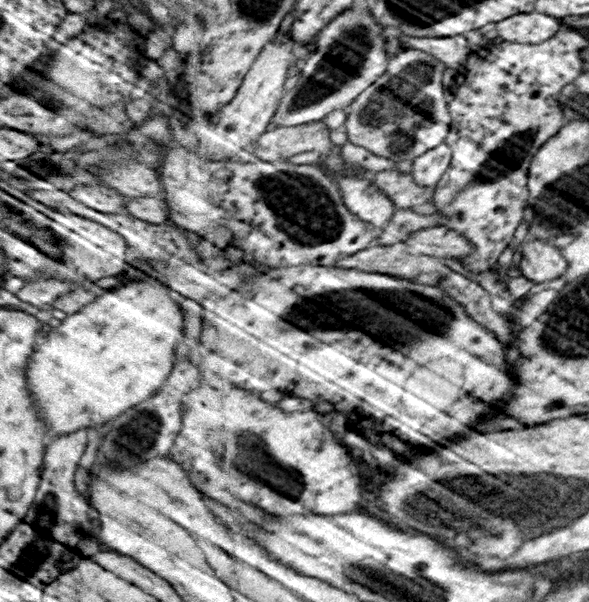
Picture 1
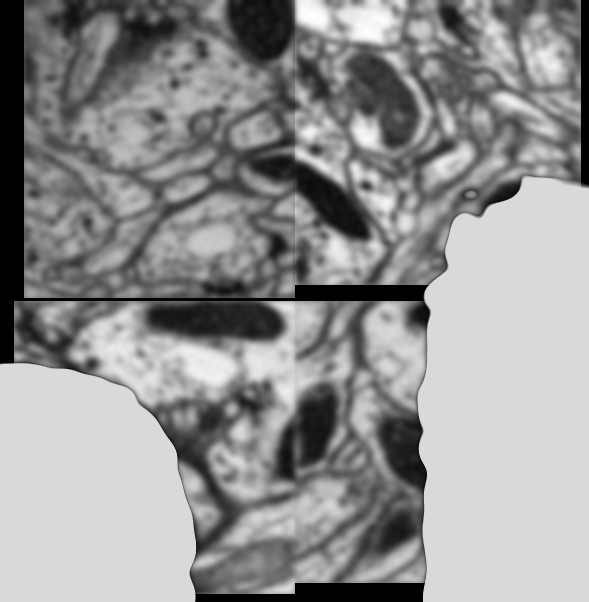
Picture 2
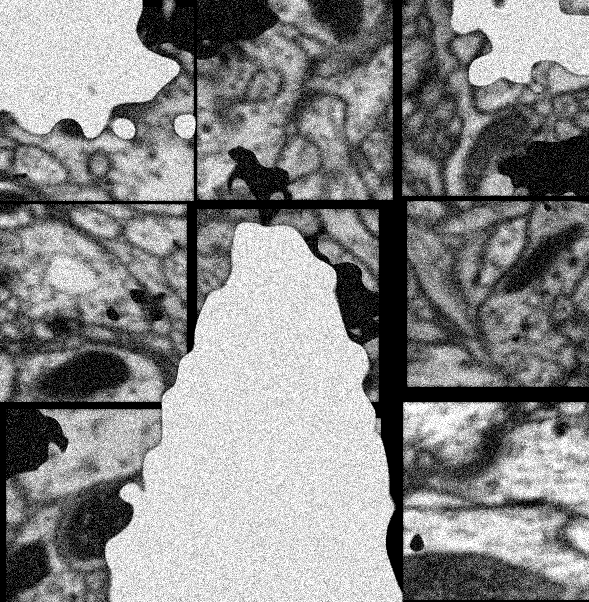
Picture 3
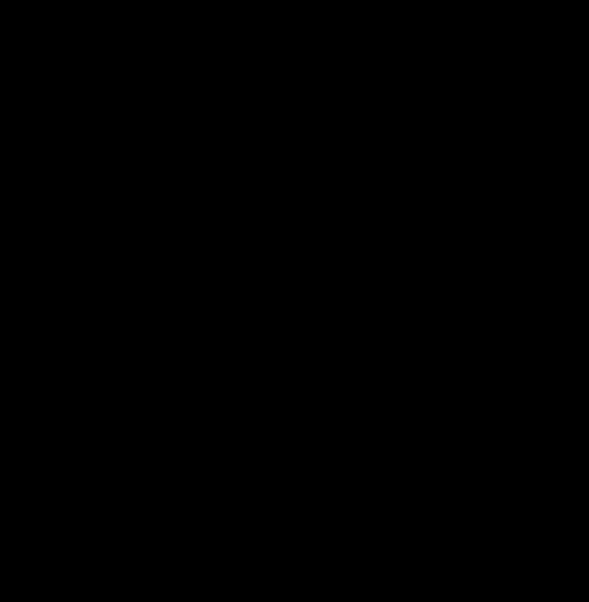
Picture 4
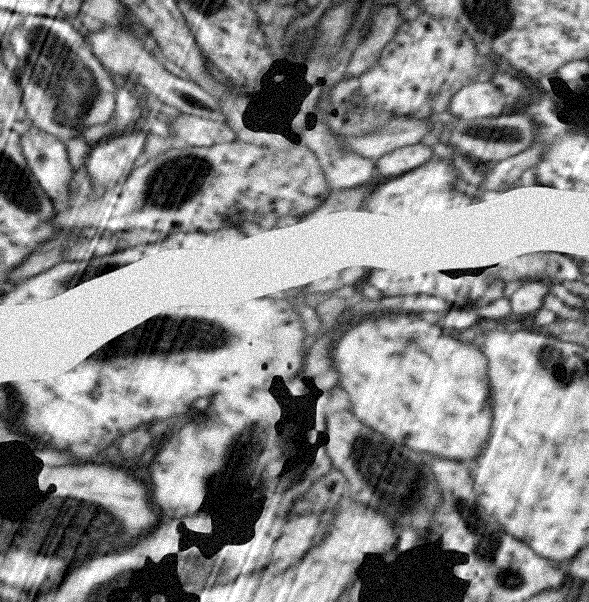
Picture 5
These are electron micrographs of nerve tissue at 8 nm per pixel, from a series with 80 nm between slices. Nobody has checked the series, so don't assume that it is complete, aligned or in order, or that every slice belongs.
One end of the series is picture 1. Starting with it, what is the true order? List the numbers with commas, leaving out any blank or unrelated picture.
1, 5, 2, 3

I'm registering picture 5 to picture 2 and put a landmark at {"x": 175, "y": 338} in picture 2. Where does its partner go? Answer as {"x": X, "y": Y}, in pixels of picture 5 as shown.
{"x": 128, "y": 357}

